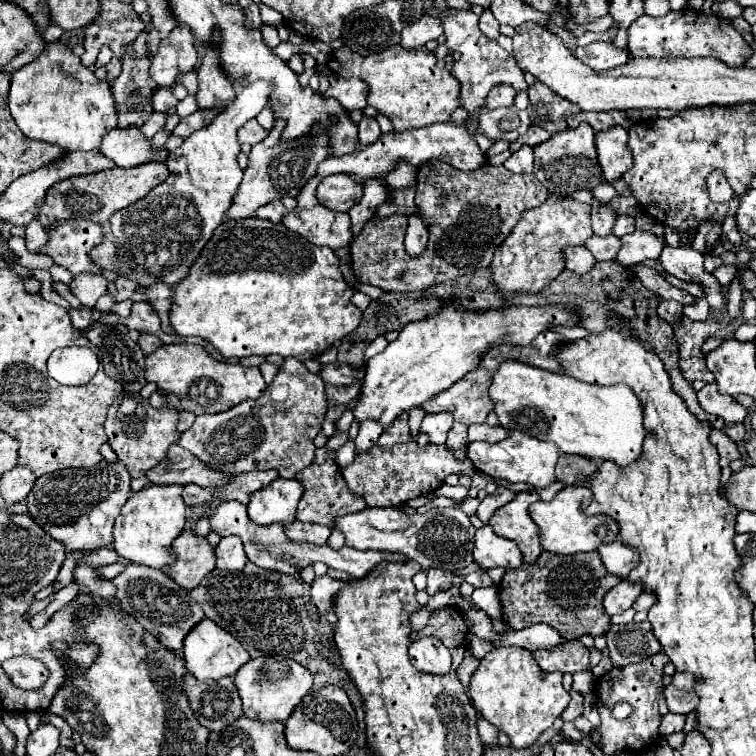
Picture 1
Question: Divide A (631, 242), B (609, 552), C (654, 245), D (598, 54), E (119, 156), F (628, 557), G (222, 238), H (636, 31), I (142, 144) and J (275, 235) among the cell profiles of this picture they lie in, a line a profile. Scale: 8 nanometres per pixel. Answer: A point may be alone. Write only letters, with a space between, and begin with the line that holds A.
A C
B F
D
E I
G J
H

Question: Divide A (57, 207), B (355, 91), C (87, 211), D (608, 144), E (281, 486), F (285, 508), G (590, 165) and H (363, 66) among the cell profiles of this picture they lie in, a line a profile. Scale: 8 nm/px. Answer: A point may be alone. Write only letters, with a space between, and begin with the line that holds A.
A C
B
D
E F
G
H

